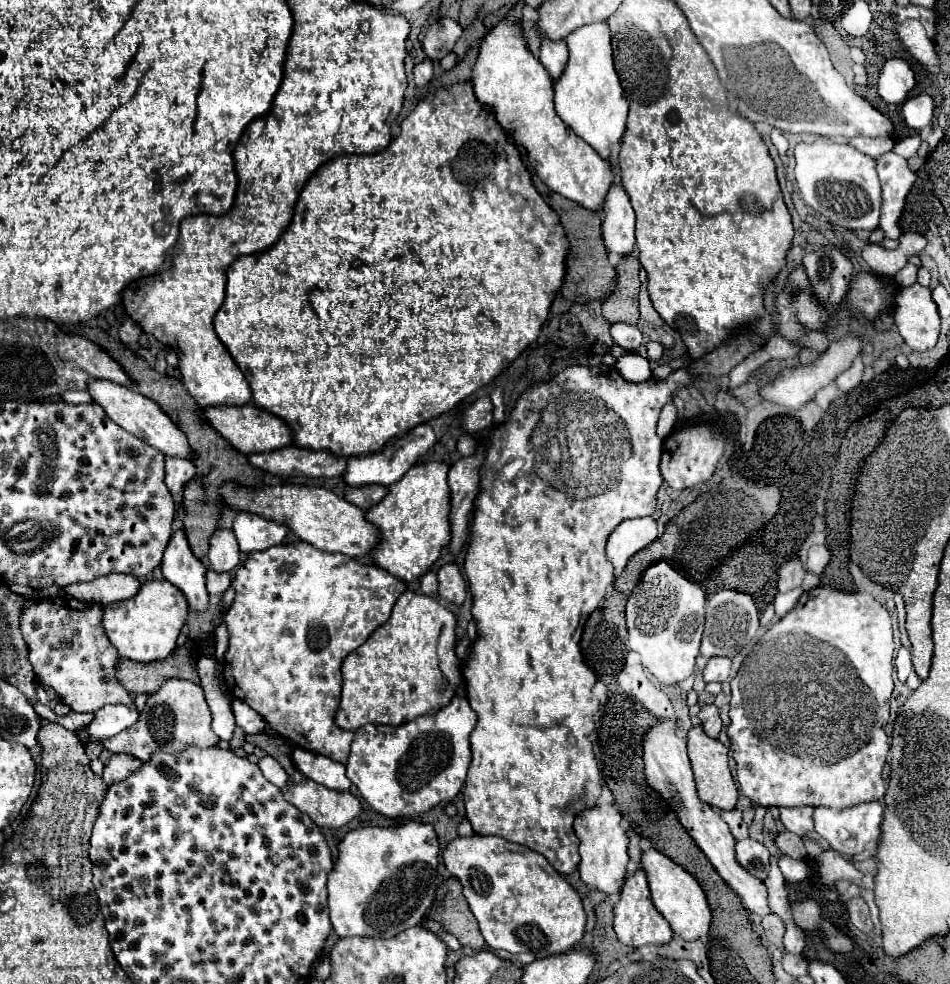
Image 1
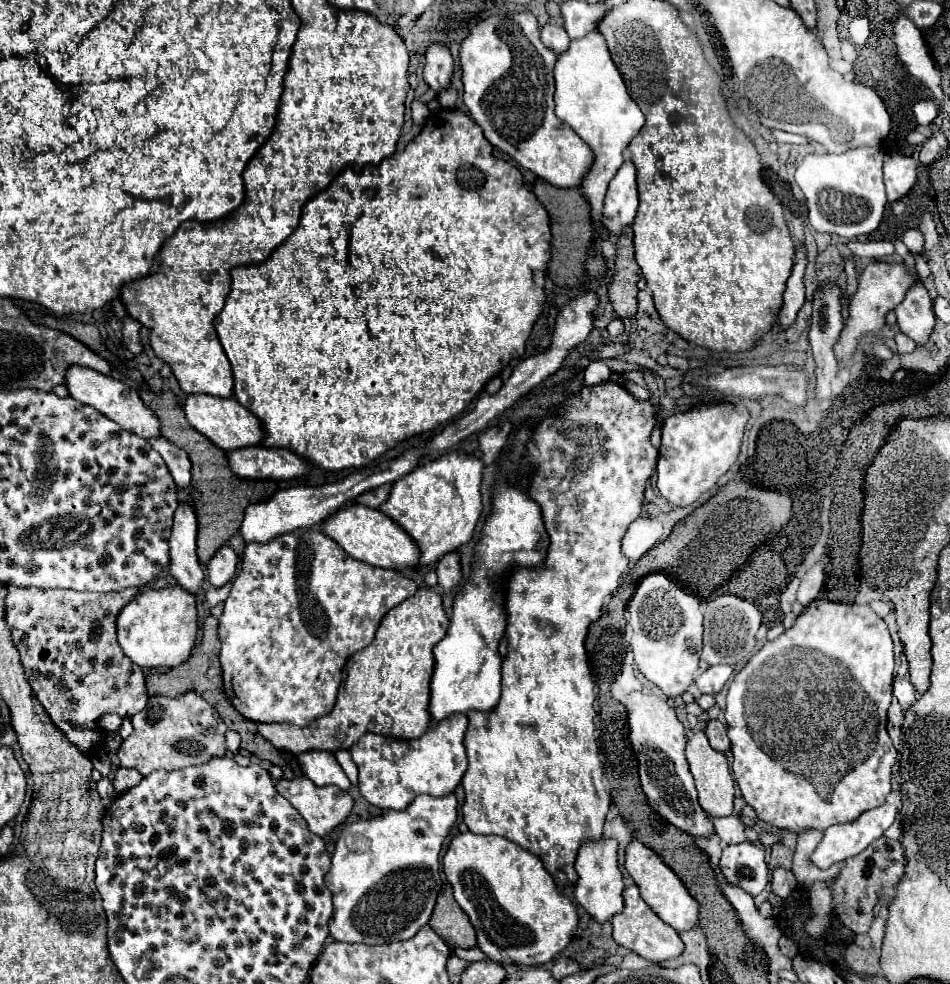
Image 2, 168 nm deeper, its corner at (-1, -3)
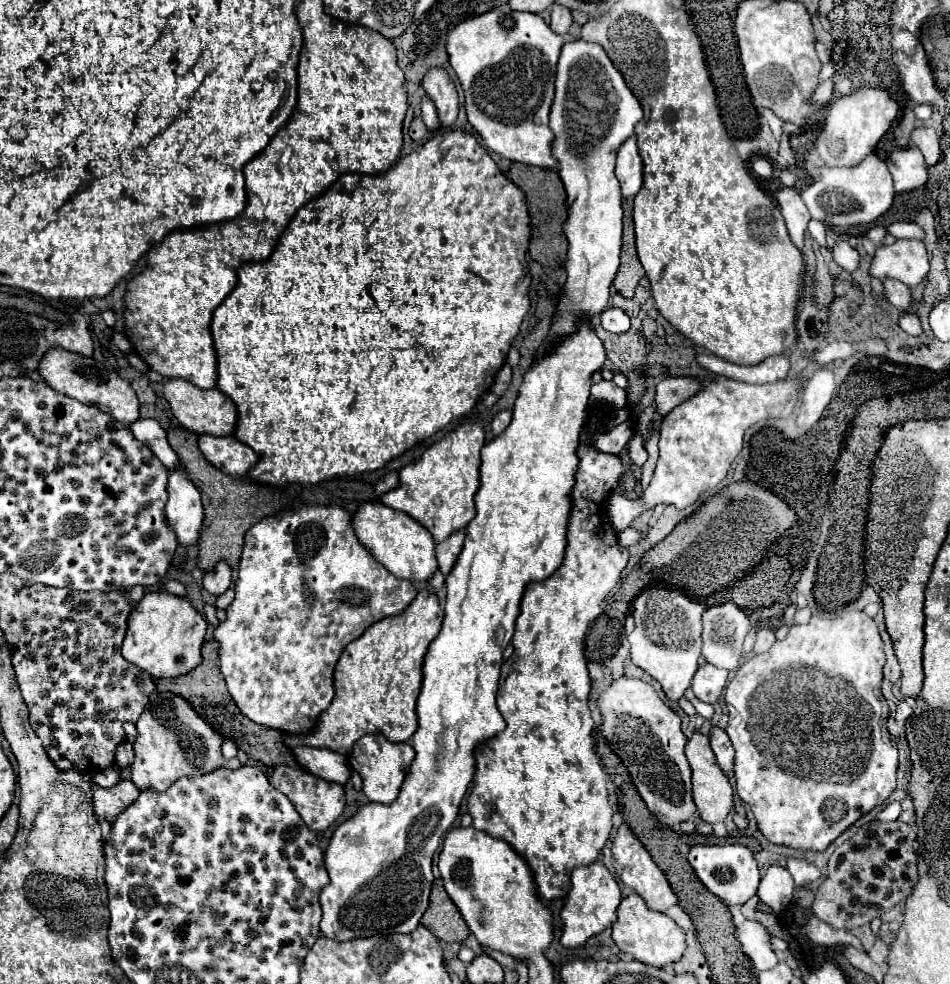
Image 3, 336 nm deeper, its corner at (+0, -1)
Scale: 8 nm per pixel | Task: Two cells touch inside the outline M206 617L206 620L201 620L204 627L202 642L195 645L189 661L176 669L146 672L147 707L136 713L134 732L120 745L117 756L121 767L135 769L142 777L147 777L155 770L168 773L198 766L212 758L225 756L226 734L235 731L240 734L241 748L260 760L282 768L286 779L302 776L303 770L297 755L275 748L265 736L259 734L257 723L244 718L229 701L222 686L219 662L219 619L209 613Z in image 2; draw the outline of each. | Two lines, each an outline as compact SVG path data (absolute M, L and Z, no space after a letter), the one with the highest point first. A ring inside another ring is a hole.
M209 613L206 614L206 620L202 618L204 636L202 642L195 645L191 651L191 657L189 661L184 662L183 665L178 666L176 669L167 670L154 670L146 672L146 691L148 696L167 696L178 697L187 692L195 692L198 696L201 696L208 703L211 703L217 710L217 714L220 715L224 724L228 726L229 731L235 731L240 734L241 748L256 756L260 760L266 760L274 766L279 766L284 772L286 779L294 779L303 775L303 770L297 755L292 755L285 750L279 750L267 740L265 736L261 736L258 732L258 725L255 722L251 722L244 718L236 708L234 708L232 702L229 701L228 696L222 686L222 670L219 662L219 650L220 641L217 637L219 619Z
M187 692L178 697L149 696L147 707L136 713L134 732L124 739L117 752L121 767L135 769L142 777L155 770L165 773L198 766L212 758L225 756L225 737L229 729L216 708L195 692Z

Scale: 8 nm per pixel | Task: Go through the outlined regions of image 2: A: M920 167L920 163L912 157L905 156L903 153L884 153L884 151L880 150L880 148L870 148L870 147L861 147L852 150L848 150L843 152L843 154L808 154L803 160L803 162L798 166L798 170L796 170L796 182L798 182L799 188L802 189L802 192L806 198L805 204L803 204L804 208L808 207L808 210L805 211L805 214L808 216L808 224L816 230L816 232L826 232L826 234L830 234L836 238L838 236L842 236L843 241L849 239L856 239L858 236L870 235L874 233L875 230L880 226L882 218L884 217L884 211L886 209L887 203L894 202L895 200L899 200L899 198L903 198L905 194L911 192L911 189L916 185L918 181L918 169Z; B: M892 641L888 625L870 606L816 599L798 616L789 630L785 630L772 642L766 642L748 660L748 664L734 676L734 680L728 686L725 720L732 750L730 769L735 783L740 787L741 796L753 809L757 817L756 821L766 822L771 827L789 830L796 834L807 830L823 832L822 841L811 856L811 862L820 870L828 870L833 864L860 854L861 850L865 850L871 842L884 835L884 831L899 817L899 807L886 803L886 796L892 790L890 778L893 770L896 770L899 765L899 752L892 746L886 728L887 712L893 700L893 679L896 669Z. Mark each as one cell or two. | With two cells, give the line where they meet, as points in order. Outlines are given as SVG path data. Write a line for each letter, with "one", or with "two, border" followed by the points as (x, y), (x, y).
A: two, border (887, 153), (882, 161), (882, 179), (888, 202)
B: two, border (885, 803), (863, 811), (846, 823), (832, 824), (823, 833)

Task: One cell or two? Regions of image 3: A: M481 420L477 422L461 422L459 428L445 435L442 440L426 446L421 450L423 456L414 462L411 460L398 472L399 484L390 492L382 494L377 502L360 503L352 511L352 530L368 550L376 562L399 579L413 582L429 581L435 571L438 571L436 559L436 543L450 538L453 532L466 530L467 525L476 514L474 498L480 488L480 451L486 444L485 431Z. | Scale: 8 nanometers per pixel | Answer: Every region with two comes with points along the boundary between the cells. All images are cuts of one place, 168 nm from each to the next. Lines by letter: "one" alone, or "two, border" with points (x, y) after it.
A: two, border (378, 501), (410, 515), (428, 531), (435, 543)

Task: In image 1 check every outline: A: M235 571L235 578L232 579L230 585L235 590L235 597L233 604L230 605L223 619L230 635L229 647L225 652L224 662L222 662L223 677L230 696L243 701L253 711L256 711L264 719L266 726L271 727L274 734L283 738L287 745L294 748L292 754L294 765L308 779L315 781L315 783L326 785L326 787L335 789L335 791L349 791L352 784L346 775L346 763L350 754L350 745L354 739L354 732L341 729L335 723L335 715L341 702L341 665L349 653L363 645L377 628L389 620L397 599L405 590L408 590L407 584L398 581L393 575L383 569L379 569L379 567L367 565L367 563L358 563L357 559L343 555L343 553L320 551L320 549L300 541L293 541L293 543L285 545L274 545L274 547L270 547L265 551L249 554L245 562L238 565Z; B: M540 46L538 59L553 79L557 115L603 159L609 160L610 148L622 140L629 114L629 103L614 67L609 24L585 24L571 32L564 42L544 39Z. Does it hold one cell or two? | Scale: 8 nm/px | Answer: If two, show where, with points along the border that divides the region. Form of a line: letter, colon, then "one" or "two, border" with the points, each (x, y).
A: two, border (294, 748), (300, 747), (312, 752), (319, 752), (328, 758), (345, 764)
B: two, border (564, 41), (567, 47), (568, 59), (562, 74), (554, 82)

